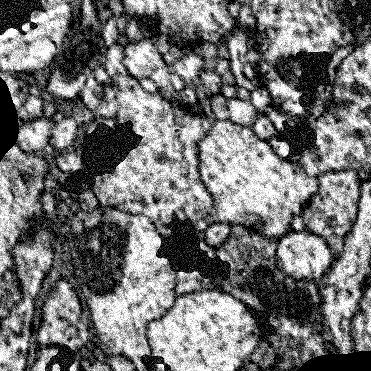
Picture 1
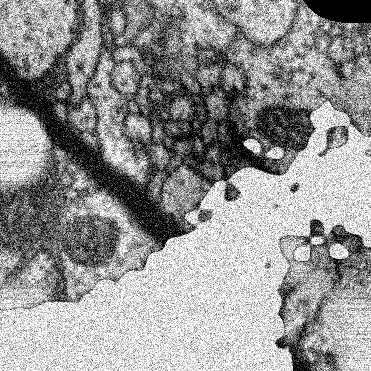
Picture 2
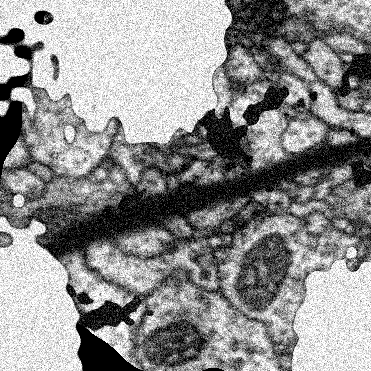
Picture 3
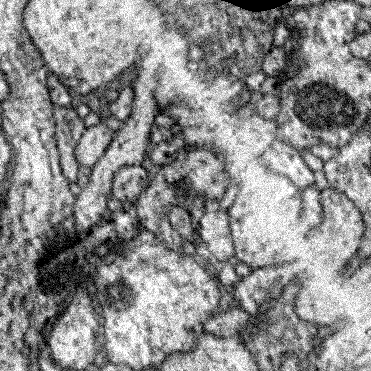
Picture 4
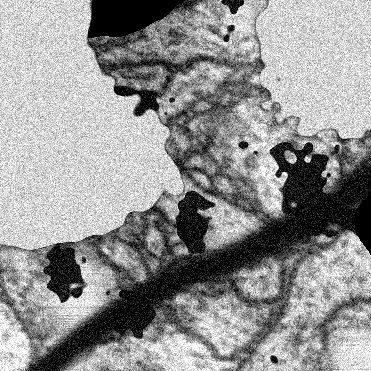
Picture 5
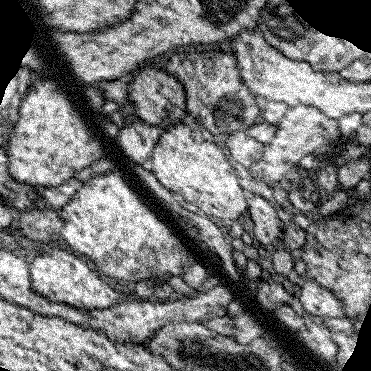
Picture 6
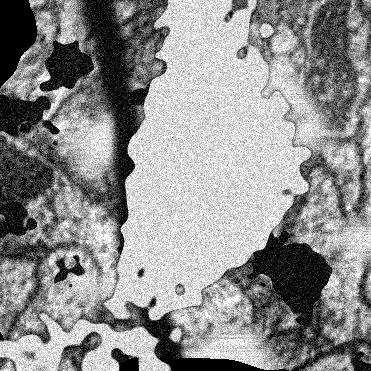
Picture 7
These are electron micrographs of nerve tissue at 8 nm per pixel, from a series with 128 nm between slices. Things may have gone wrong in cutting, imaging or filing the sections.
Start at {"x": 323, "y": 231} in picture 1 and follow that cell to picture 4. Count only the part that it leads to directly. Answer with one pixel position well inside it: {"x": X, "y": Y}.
{"x": 337, "y": 241}

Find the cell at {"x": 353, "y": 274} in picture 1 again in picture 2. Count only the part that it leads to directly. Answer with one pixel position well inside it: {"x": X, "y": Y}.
{"x": 303, "y": 302}

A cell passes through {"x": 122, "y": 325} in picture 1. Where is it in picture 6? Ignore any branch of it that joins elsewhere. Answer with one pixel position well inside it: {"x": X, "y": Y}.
{"x": 120, "y": 221}

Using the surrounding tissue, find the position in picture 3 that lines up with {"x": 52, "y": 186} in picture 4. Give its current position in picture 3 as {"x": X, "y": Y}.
{"x": 303, "y": 16}

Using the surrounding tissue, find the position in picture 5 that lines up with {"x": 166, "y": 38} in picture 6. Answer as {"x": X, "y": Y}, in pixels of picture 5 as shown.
{"x": 277, "y": 332}

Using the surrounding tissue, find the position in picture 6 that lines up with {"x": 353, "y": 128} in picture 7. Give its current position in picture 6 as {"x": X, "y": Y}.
{"x": 140, "y": 352}

